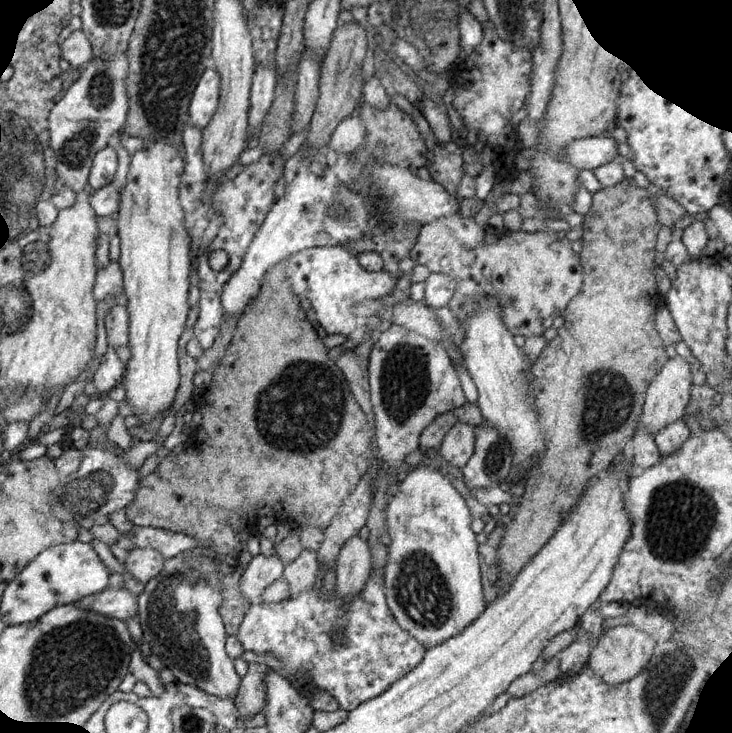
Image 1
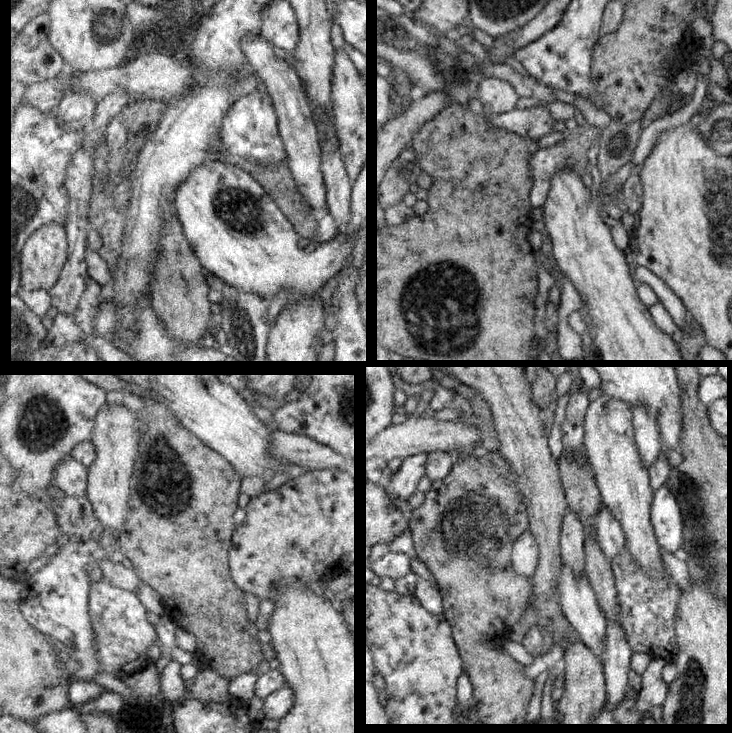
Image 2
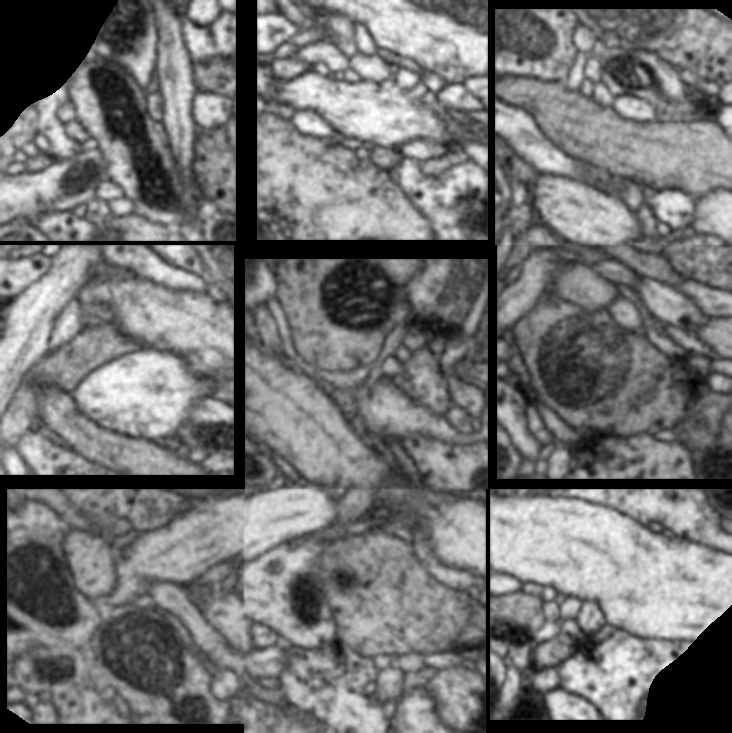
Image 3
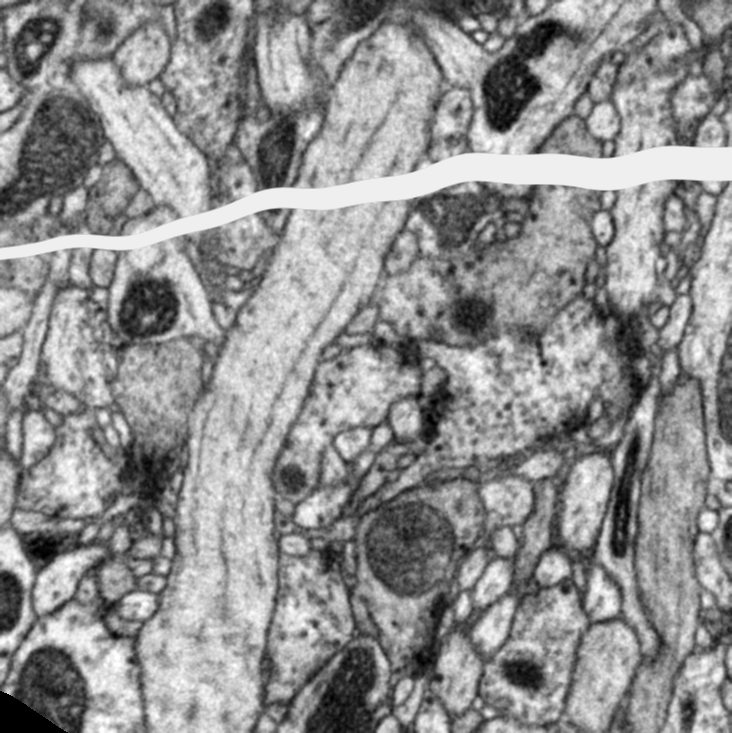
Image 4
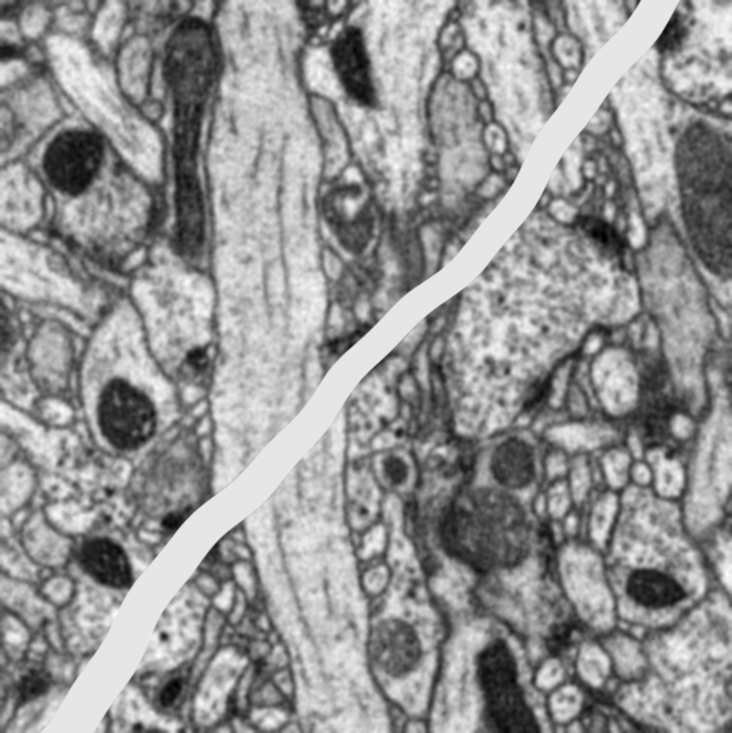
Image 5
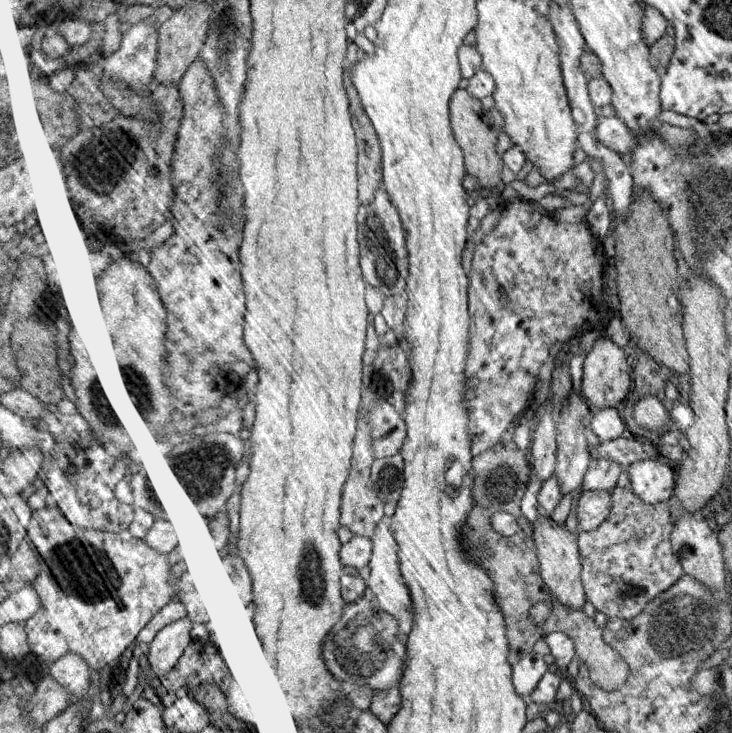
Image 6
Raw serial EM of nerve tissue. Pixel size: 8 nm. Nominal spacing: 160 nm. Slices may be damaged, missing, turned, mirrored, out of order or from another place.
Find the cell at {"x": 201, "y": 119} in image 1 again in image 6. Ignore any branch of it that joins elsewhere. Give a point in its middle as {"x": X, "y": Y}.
{"x": 652, "y": 480}

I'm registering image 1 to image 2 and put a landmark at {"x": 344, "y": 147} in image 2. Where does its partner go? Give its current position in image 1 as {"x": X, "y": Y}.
{"x": 300, "y": 601}

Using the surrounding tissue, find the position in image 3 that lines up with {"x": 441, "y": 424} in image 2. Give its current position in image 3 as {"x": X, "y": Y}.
{"x": 467, "y": 353}

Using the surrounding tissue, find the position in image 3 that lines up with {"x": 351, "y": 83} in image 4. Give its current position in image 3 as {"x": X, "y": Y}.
{"x": 130, "y": 341}

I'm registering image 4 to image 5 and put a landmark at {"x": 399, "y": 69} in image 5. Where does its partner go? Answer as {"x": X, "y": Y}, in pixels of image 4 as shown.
{"x": 544, "y": 98}

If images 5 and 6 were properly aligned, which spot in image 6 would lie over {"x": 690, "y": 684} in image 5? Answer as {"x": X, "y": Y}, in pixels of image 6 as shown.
{"x": 647, "y": 681}

